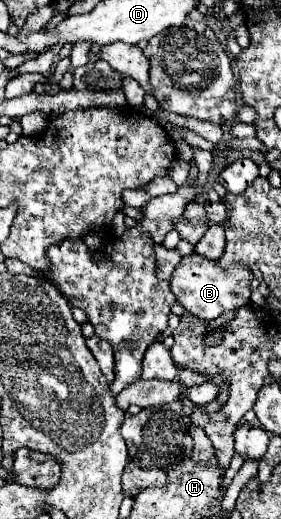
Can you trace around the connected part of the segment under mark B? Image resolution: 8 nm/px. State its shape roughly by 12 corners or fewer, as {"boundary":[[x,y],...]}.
{"boundary":[[182,257],[170,287],[194,317],[212,321],[250,303],[252,273]]}

